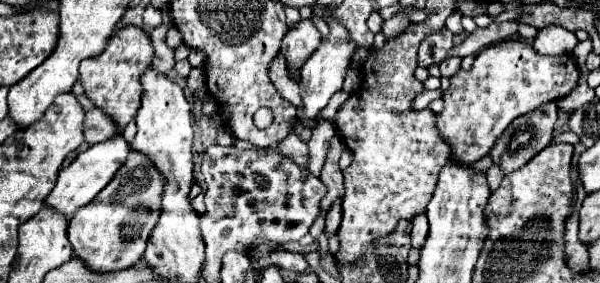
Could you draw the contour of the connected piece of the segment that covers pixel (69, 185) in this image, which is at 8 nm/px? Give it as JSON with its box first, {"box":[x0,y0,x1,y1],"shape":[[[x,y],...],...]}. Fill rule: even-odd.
{"box":[45,135,129,215],"shape":[[[113,135],[111,139],[103,141],[103,143],[95,143],[93,147],[89,147],[87,151],[79,153],[67,167],[63,167],[59,171],[57,177],[57,185],[55,189],[47,195],[45,205],[53,207],[55,211],[63,213],[63,215],[73,215],[79,207],[87,205],[89,201],[93,201],[93,197],[115,177],[115,173],[119,171],[119,167],[125,163],[127,155],[129,155],[129,143],[125,141],[123,135]]]}

